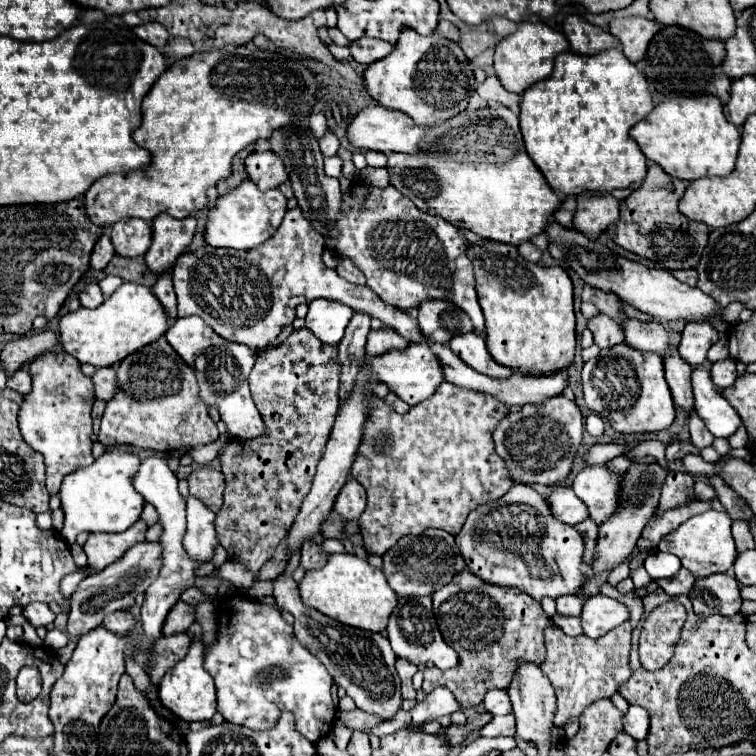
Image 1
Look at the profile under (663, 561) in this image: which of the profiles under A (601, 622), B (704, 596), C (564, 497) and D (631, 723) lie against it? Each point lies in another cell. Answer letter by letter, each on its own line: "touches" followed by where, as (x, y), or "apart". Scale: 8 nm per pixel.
A: apart
B: apart
C: apart
D: apart

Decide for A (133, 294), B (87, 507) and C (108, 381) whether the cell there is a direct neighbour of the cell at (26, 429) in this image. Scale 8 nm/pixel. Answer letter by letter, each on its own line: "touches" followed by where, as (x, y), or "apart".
A: touches (73, 356)
B: touches (69, 474)
C: touches (93, 387)

